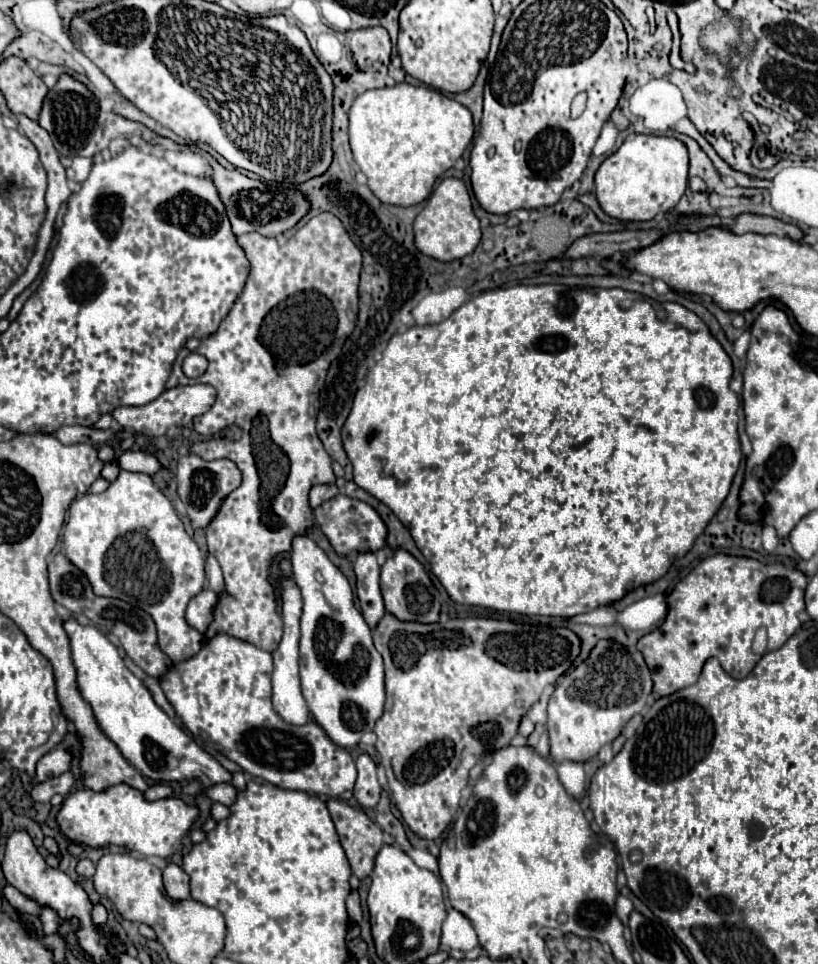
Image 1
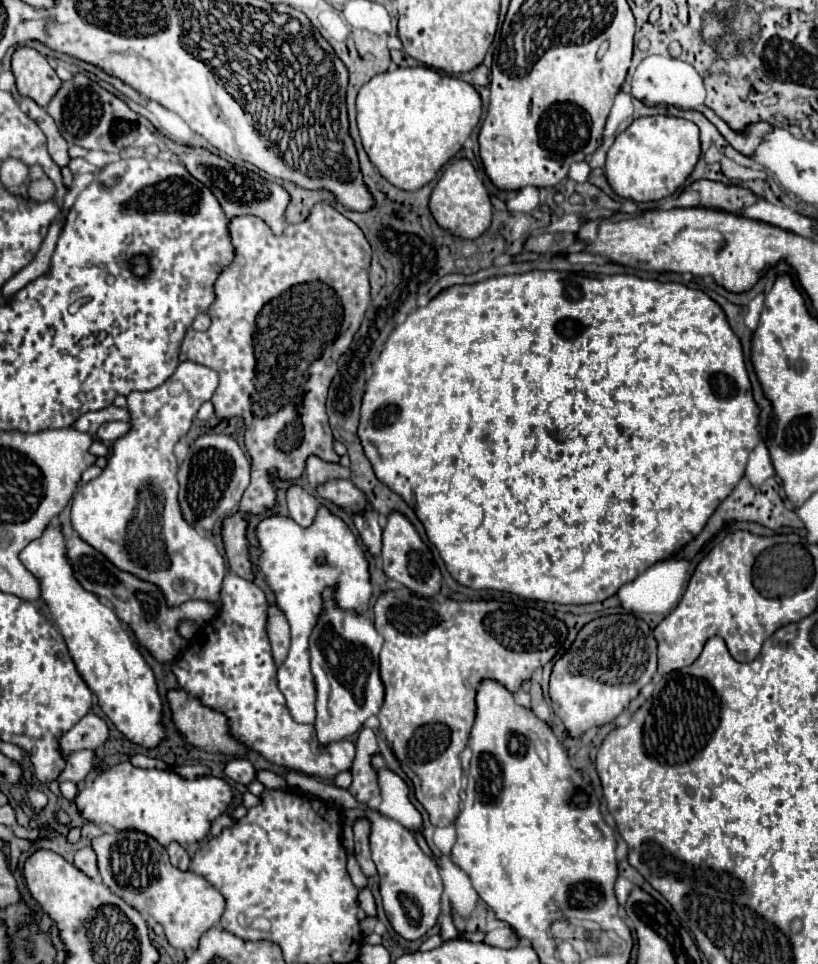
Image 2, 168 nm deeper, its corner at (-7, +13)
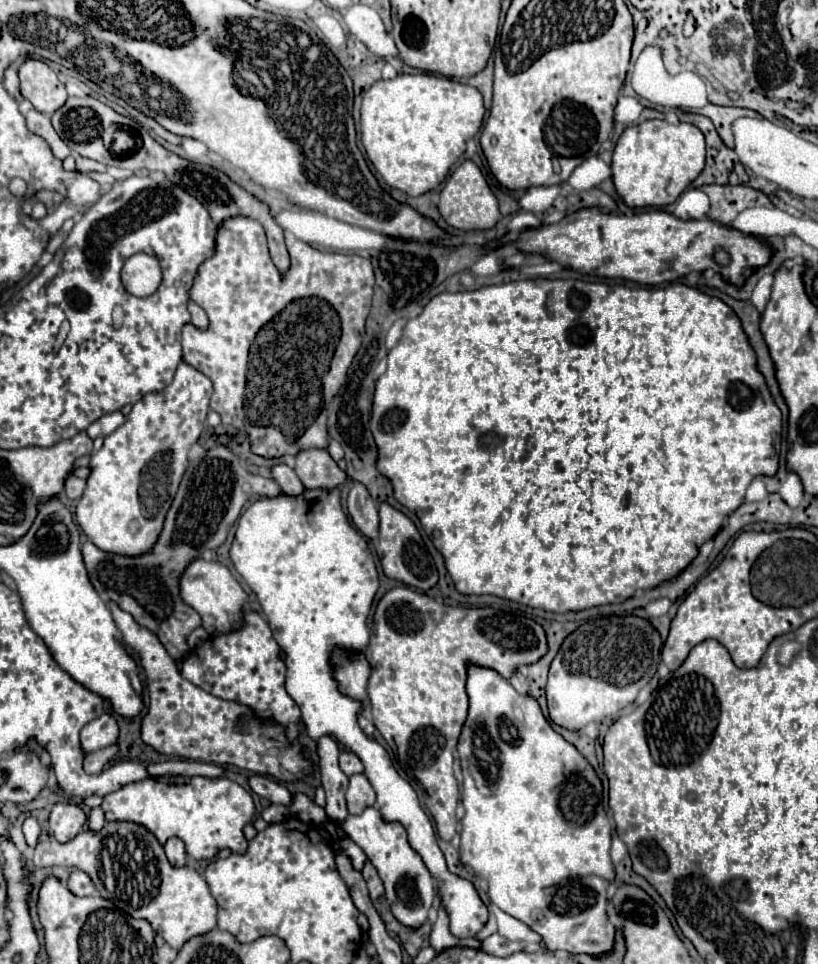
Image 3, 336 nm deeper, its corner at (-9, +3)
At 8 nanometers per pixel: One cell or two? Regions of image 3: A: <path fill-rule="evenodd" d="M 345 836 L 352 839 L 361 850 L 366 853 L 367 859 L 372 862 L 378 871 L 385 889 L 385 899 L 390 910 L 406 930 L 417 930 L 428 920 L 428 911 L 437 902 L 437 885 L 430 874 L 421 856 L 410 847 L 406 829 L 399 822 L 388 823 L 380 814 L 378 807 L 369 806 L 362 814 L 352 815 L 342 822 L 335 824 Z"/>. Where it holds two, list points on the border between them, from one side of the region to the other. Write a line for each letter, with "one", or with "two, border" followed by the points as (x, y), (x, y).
A: one

